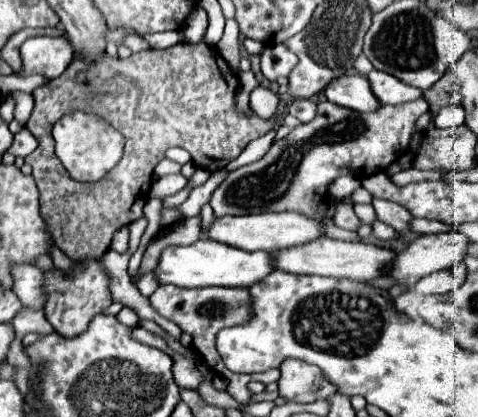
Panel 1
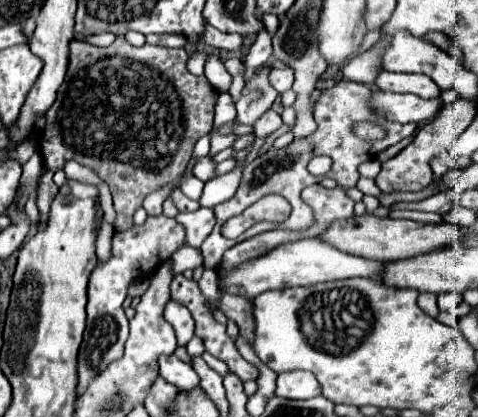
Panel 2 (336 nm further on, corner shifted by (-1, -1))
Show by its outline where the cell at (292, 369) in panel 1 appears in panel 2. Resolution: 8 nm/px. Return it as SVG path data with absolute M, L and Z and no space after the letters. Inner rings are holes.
M310 371L280 373L276 381L276 397L284 399L310 399L320 395L320 385Z

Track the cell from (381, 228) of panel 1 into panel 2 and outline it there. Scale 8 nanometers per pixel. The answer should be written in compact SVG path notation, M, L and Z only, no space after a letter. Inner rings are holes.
M362 177L362 179L358 181L358 185L356 185L356 187L358 187L364 195L374 195L374 197L378 197L378 195L382 193L382 191L378 189L378 185L376 185L376 181L374 181L374 179L364 179L364 177Z

